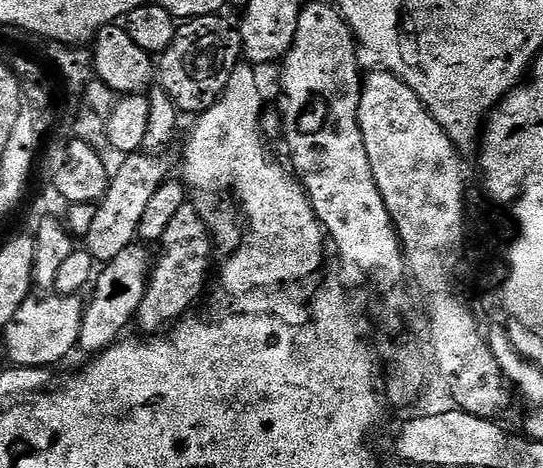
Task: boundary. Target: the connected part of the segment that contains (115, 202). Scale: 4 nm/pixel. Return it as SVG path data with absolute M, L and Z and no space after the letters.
M128 154L111 173L106 194L96 204L94 223L86 238L86 250L93 261L107 262L118 258L122 250L137 243L139 222L154 192L169 179L168 164L156 154Z

